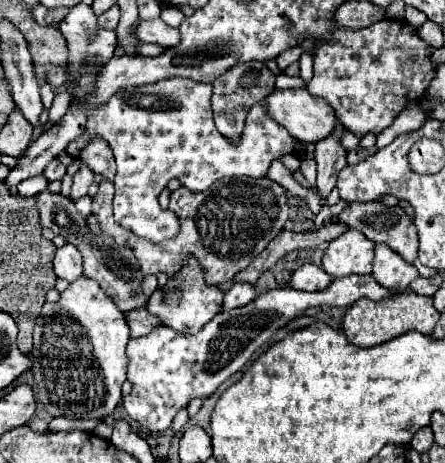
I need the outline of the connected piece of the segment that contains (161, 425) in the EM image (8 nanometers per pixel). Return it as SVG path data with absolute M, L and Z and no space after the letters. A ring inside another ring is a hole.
M348 275L334 279L328 289L318 293L294 289L268 291L240 309L220 311L196 335L182 335L164 325L156 327L152 333L130 339L128 343L128 381L132 383L132 391L122 401L124 409L134 421L142 423L150 431L164 431L172 425L174 415L182 407L186 407L194 397L210 397L218 385L246 365L250 355L260 345L264 345L280 327L290 323L308 307L350 307L362 297L382 301L392 295L398 295L398 291L384 289L372 275Z

